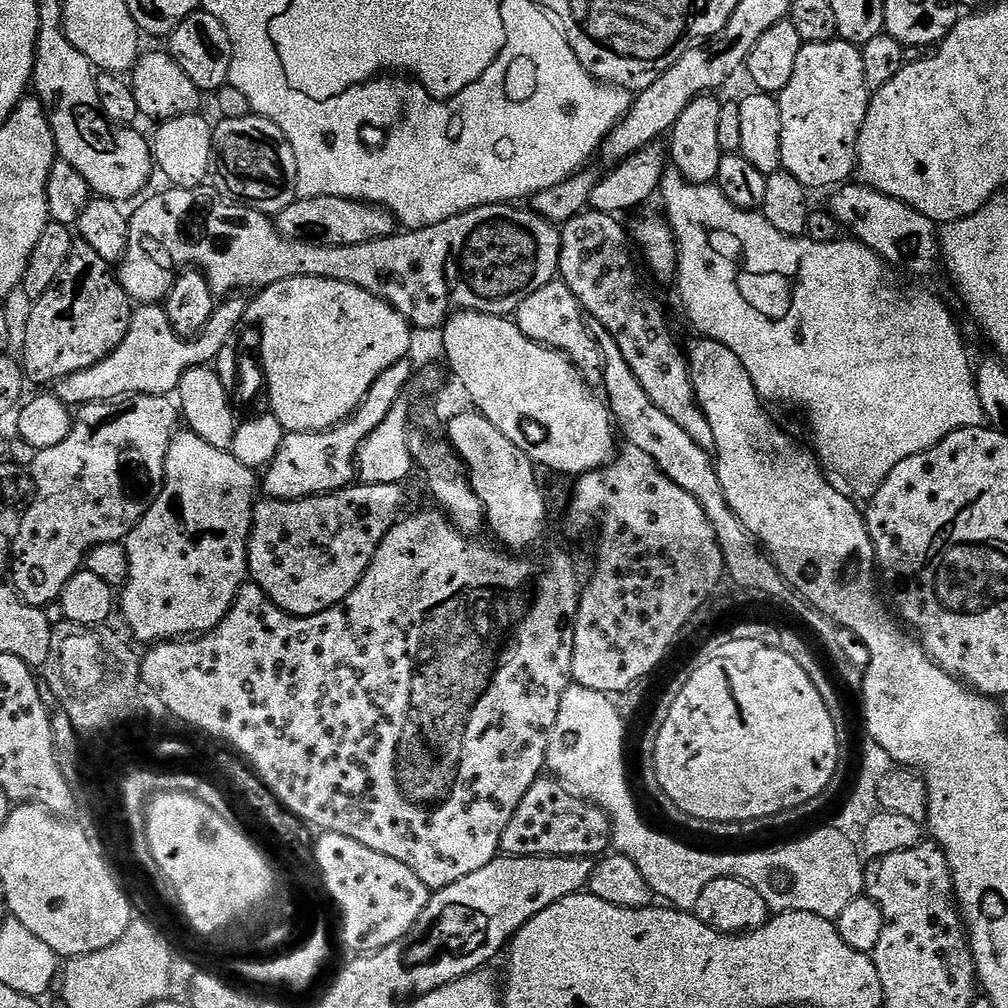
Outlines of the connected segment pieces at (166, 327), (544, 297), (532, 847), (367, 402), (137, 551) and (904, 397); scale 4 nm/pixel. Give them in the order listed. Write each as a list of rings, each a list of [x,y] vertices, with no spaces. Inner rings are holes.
[[[228,298],[217,303],[216,309],[210,314],[208,325],[200,331],[200,335],[191,338],[181,338],[170,326],[170,318],[166,318],[163,307],[159,303],[139,305],[132,313],[130,330],[126,338],[122,338],[120,345],[114,349],[102,362],[90,366],[86,370],[78,370],[66,378],[56,381],[54,395],[69,406],[83,406],[86,404],[97,404],[107,400],[122,400],[125,396],[168,396],[179,389],[182,382],[182,374],[186,370],[211,365],[218,358],[218,350],[222,345],[236,336],[236,327],[246,320],[249,301],[244,298]]]
[[[557,278],[546,286],[533,288],[532,293],[516,307],[514,319],[526,338],[564,353],[585,377],[592,378],[595,372],[597,375],[601,371],[602,352],[596,349],[596,340],[588,333],[589,321],[578,298],[574,298],[570,286],[566,286],[563,280]]]
[[[541,778],[532,783],[500,839],[500,852],[505,856],[599,858],[612,847],[612,823],[608,815],[556,778]]]
[[[392,372],[378,374],[378,382],[370,386],[363,402],[356,407],[351,417],[335,428],[329,428],[326,432],[285,432],[282,438],[282,446],[278,446],[278,454],[268,464],[262,472],[262,492],[265,497],[273,500],[305,500],[307,496],[327,496],[330,492],[338,492],[342,488],[347,488],[354,480],[354,465],[356,462],[356,451],[362,442],[386,418],[386,414],[392,409],[392,403],[398,399],[398,392],[392,385]]]
[[[187,430],[177,431],[173,435],[164,459],[164,489],[161,490],[154,503],[148,507],[146,514],[132,527],[132,533],[126,538],[128,580],[122,586],[121,592],[124,593],[119,593],[118,596],[118,612],[119,615],[120,612],[124,615],[124,620],[128,623],[129,630],[132,631],[133,641],[141,640],[144,646],[151,646],[166,640],[192,638],[197,634],[212,631],[223,622],[248,576],[248,535],[252,533],[252,509],[257,499],[256,492],[258,496],[257,473],[253,469],[242,466],[242,462],[238,462],[238,458],[234,458],[231,451],[220,452],[214,446],[210,446],[210,442],[202,442],[198,434]]]
[[[675,170],[665,171],[658,192],[661,197],[664,195],[665,208],[662,212],[672,228],[672,237],[676,240],[680,300],[688,311],[689,322],[700,331],[697,333],[701,337],[716,340],[722,346],[734,350],[734,354],[738,354],[742,366],[746,366],[746,374],[750,374],[756,392],[761,398],[768,402],[781,400],[784,404],[793,404],[794,407],[808,412],[812,432],[816,435],[815,451],[821,465],[829,473],[837,472],[842,479],[848,480],[853,497],[864,502],[871,500],[872,495],[879,490],[884,479],[890,474],[890,470],[898,466],[898,462],[938,446],[942,438],[960,428],[981,427],[982,416],[974,383],[974,364],[968,361],[968,348],[964,345],[964,336],[960,333],[951,310],[938,297],[931,296],[928,292],[899,288],[892,281],[893,273],[886,270],[884,259],[874,250],[870,250],[855,238],[847,238],[848,240],[837,238],[823,244],[817,240],[782,234],[774,230],[774,226],[770,226],[763,211],[742,210],[734,206],[734,202],[730,202],[730,198],[726,198],[726,194],[722,194],[722,190],[717,188],[715,183],[691,184],[689,180],[685,180],[681,172]]]

